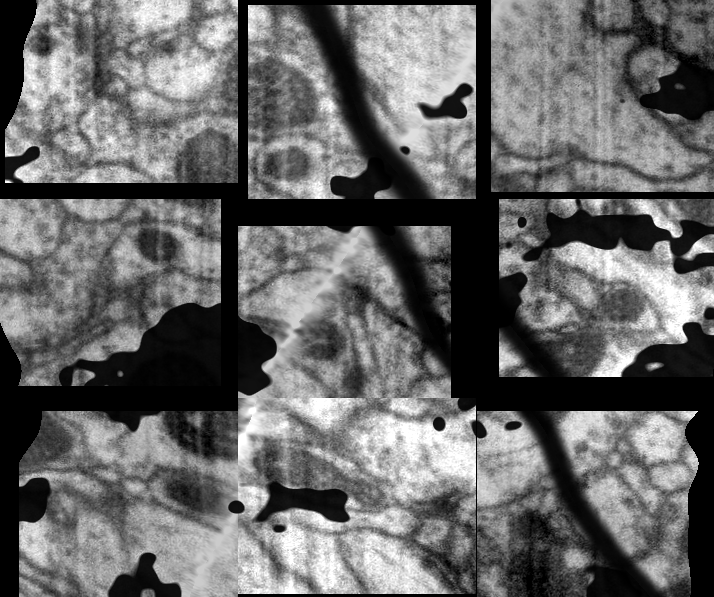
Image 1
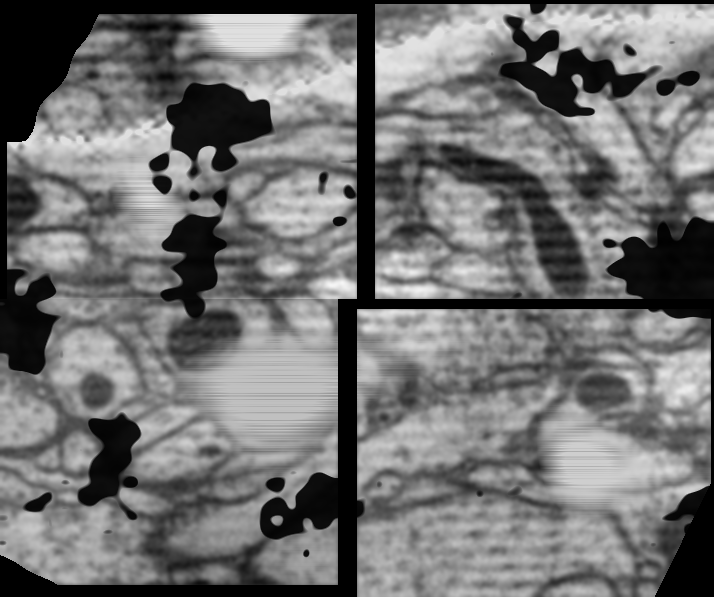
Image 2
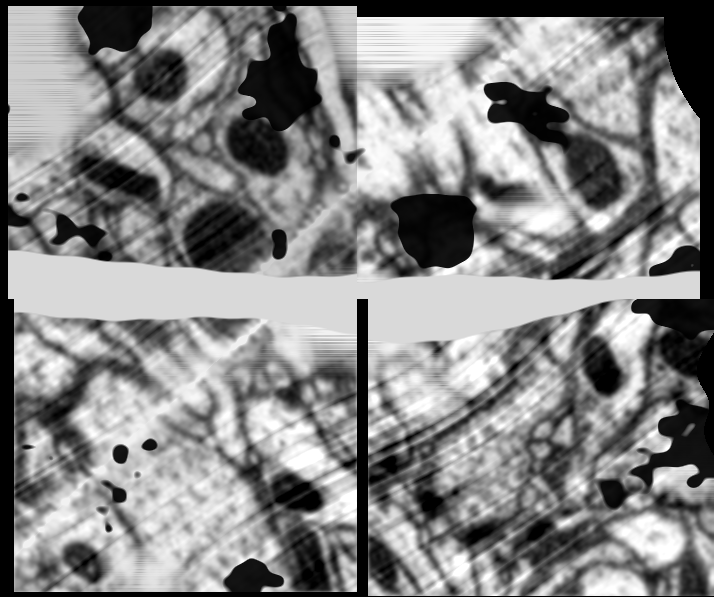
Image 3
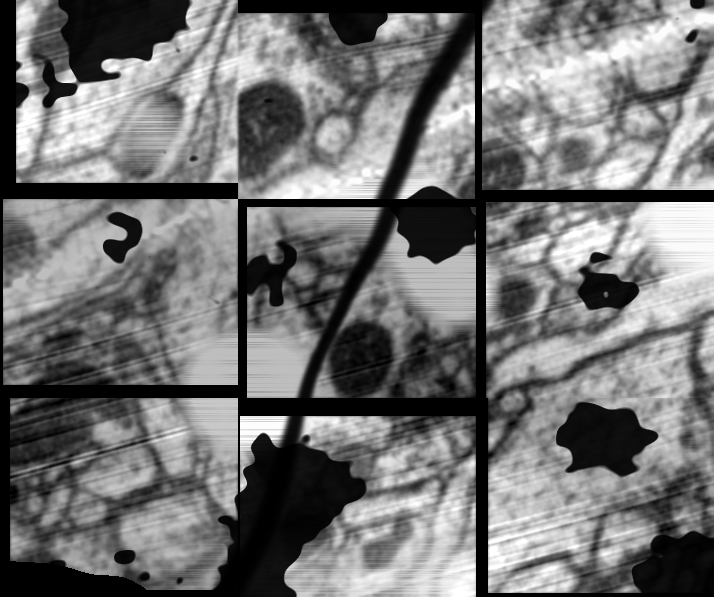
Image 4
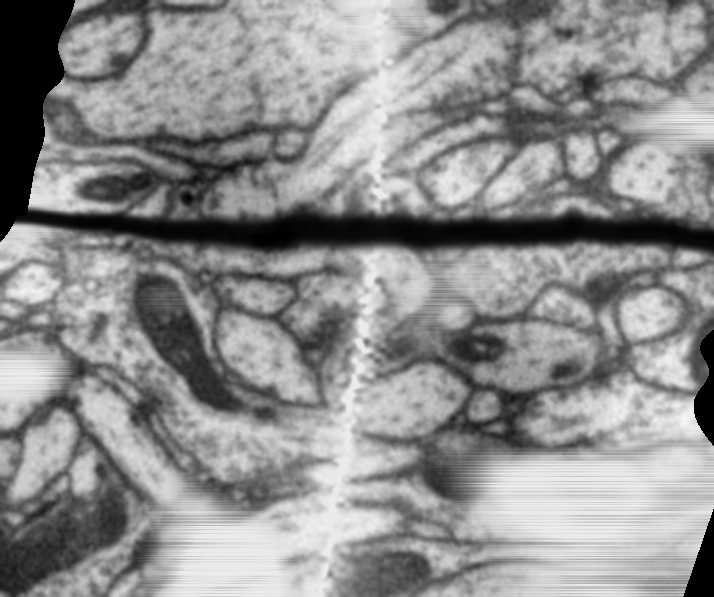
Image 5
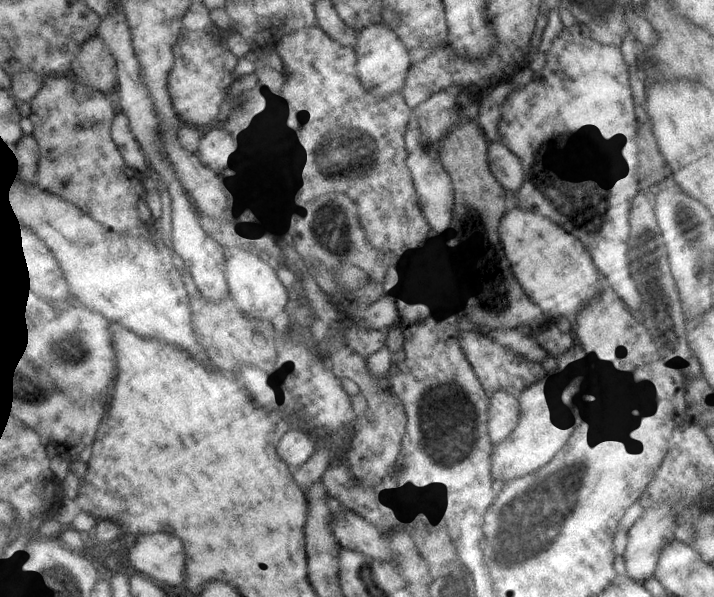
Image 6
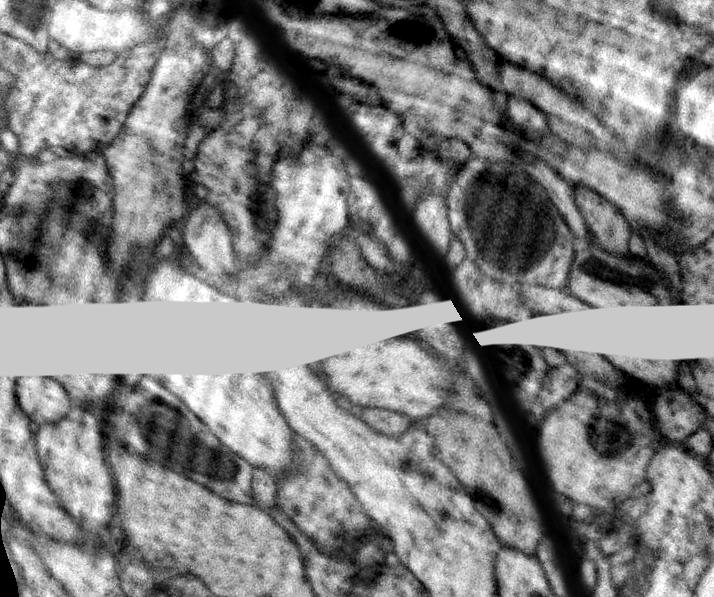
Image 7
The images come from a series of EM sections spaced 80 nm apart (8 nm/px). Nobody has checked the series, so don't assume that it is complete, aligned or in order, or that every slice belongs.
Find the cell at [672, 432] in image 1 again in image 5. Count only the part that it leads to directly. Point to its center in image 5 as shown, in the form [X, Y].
[30, 285]

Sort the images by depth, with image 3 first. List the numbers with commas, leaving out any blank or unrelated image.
3, 7, 2, 5, 4, 6, 1

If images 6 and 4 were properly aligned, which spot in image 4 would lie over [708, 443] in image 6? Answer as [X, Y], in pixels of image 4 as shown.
[124, 329]

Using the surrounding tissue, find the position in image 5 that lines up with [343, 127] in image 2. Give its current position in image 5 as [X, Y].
[387, 478]

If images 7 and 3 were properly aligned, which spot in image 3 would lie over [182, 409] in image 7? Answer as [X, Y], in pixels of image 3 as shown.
[568, 194]

